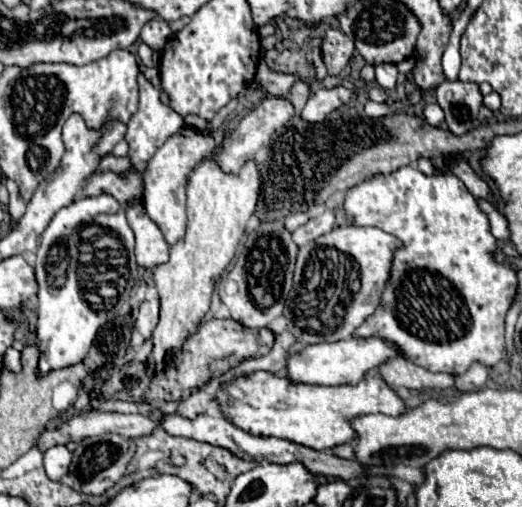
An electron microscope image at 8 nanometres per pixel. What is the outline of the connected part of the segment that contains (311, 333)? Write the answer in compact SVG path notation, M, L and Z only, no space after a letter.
M339 225L329 233L317 237L315 241L307 243L305 247L301 247L297 255L297 265L295 265L293 289L289 293L289 299L283 311L287 319L287 329L297 337L297 341L305 345L349 339L353 331L379 307L383 289L391 277L393 255L401 247L403 243L393 235L377 227L359 227L359 225Z

